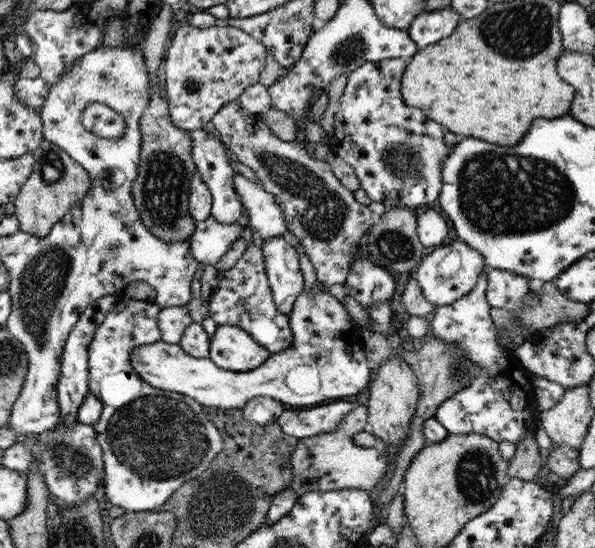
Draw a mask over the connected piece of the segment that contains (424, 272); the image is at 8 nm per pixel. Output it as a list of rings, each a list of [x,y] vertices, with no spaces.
[[[454,237],[445,245],[434,248],[433,252],[422,259],[421,264],[417,266],[414,278],[418,280],[424,297],[431,304],[435,307],[445,306],[469,294],[478,283],[478,278],[485,267],[486,264],[480,252]]]

